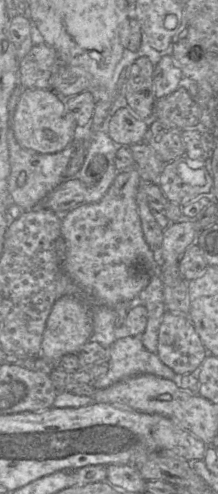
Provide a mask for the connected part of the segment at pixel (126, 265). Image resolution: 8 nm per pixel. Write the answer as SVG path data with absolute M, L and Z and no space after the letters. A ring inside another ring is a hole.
M129 167L129 170L120 171L117 173L113 183L105 193L105 195L96 203L82 203L72 210L68 211L61 216L61 236L65 242L65 255L63 259L64 272L79 285L95 302L114 308L119 303L136 303L141 291L149 284L150 280L154 276L160 276L160 264L157 262L154 256L154 252L150 249L149 245L145 241L141 220L138 213L136 195L140 188L142 181L140 179L138 170L135 167Z

